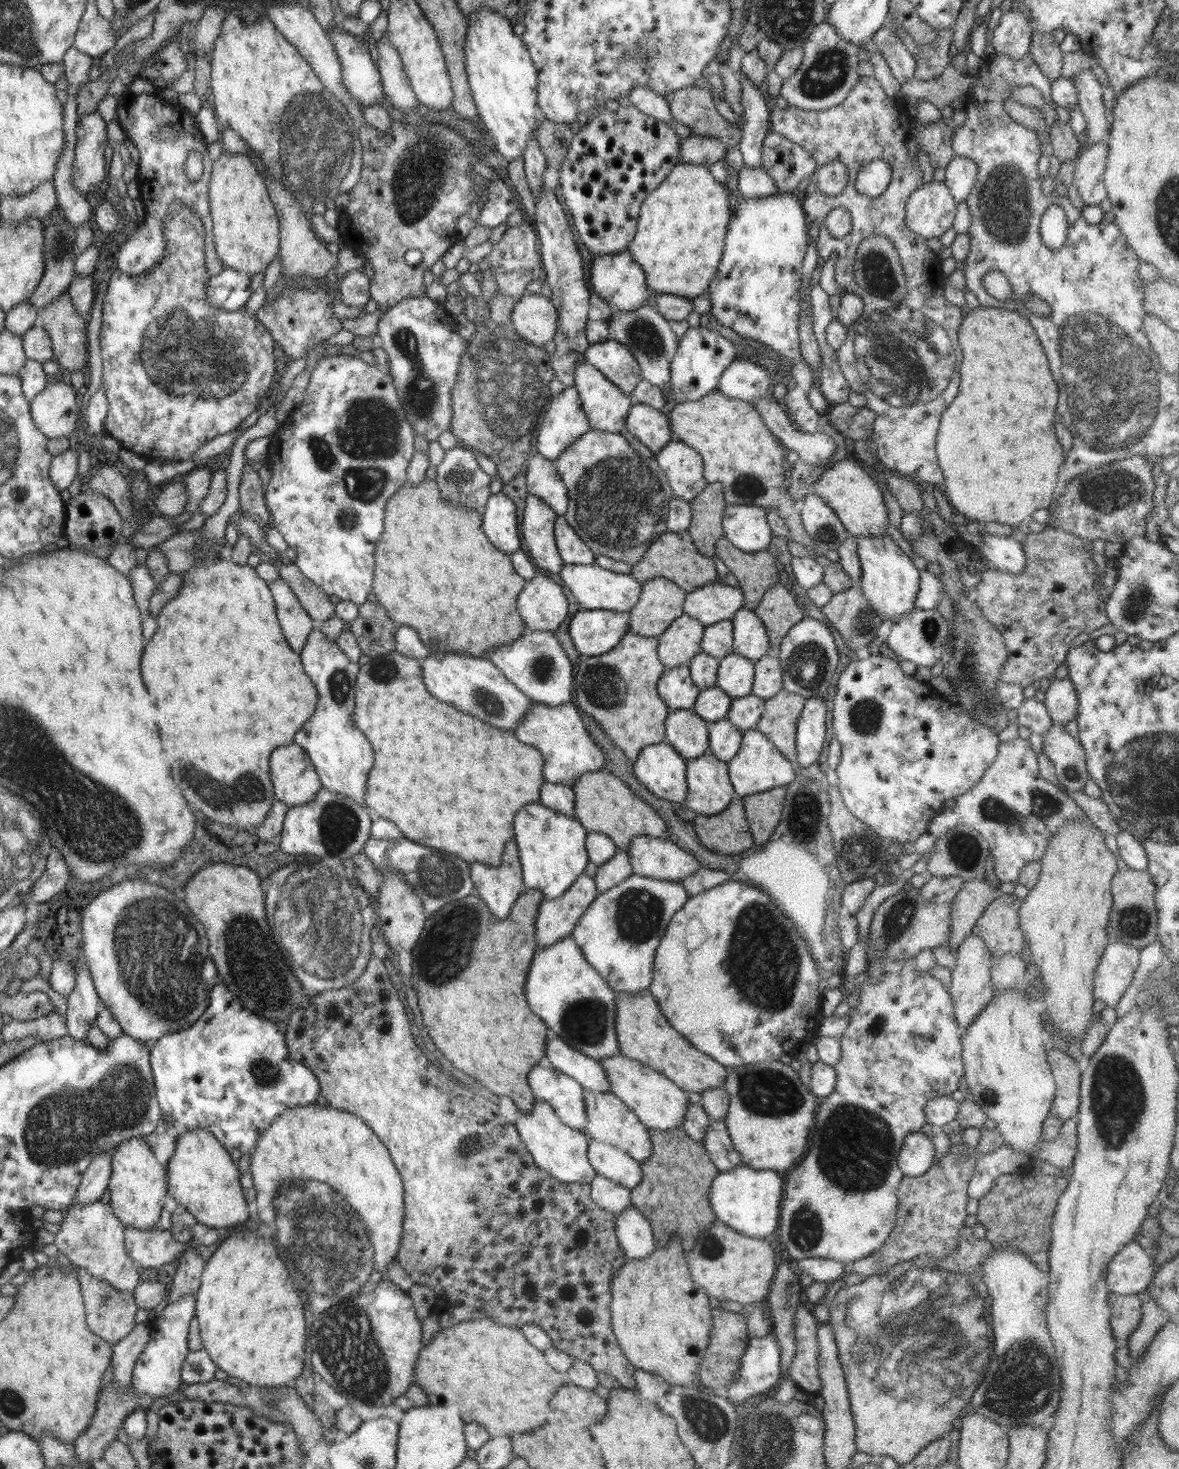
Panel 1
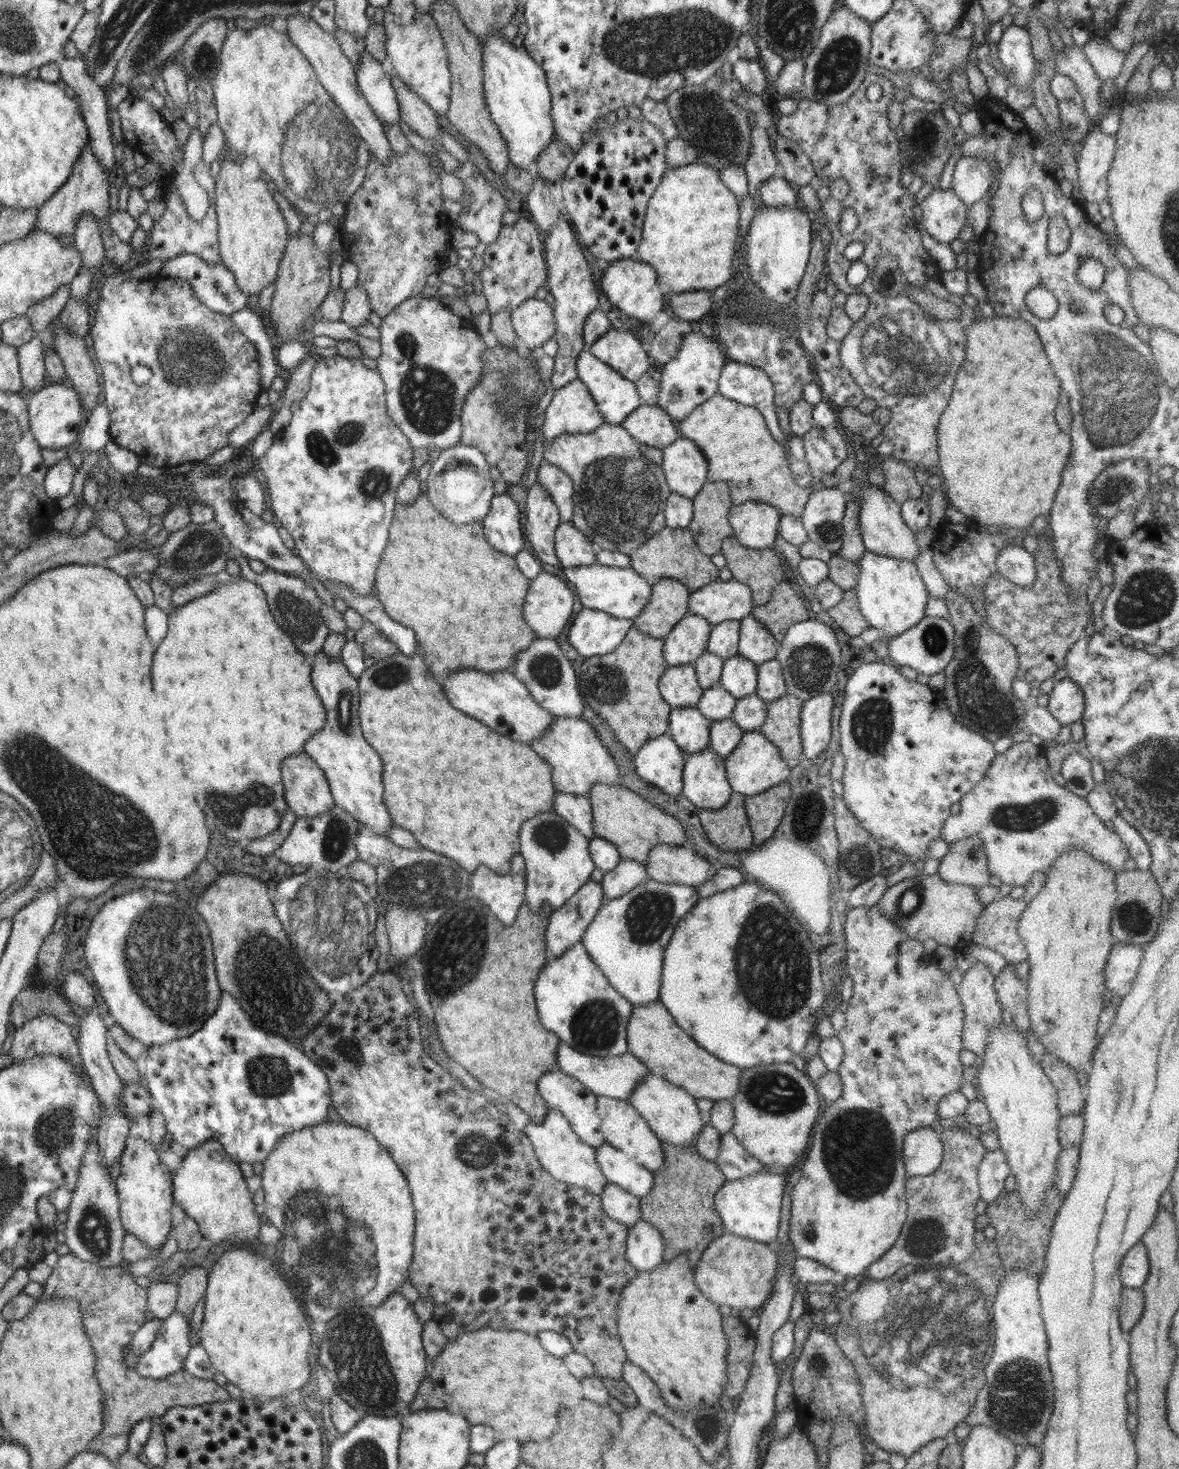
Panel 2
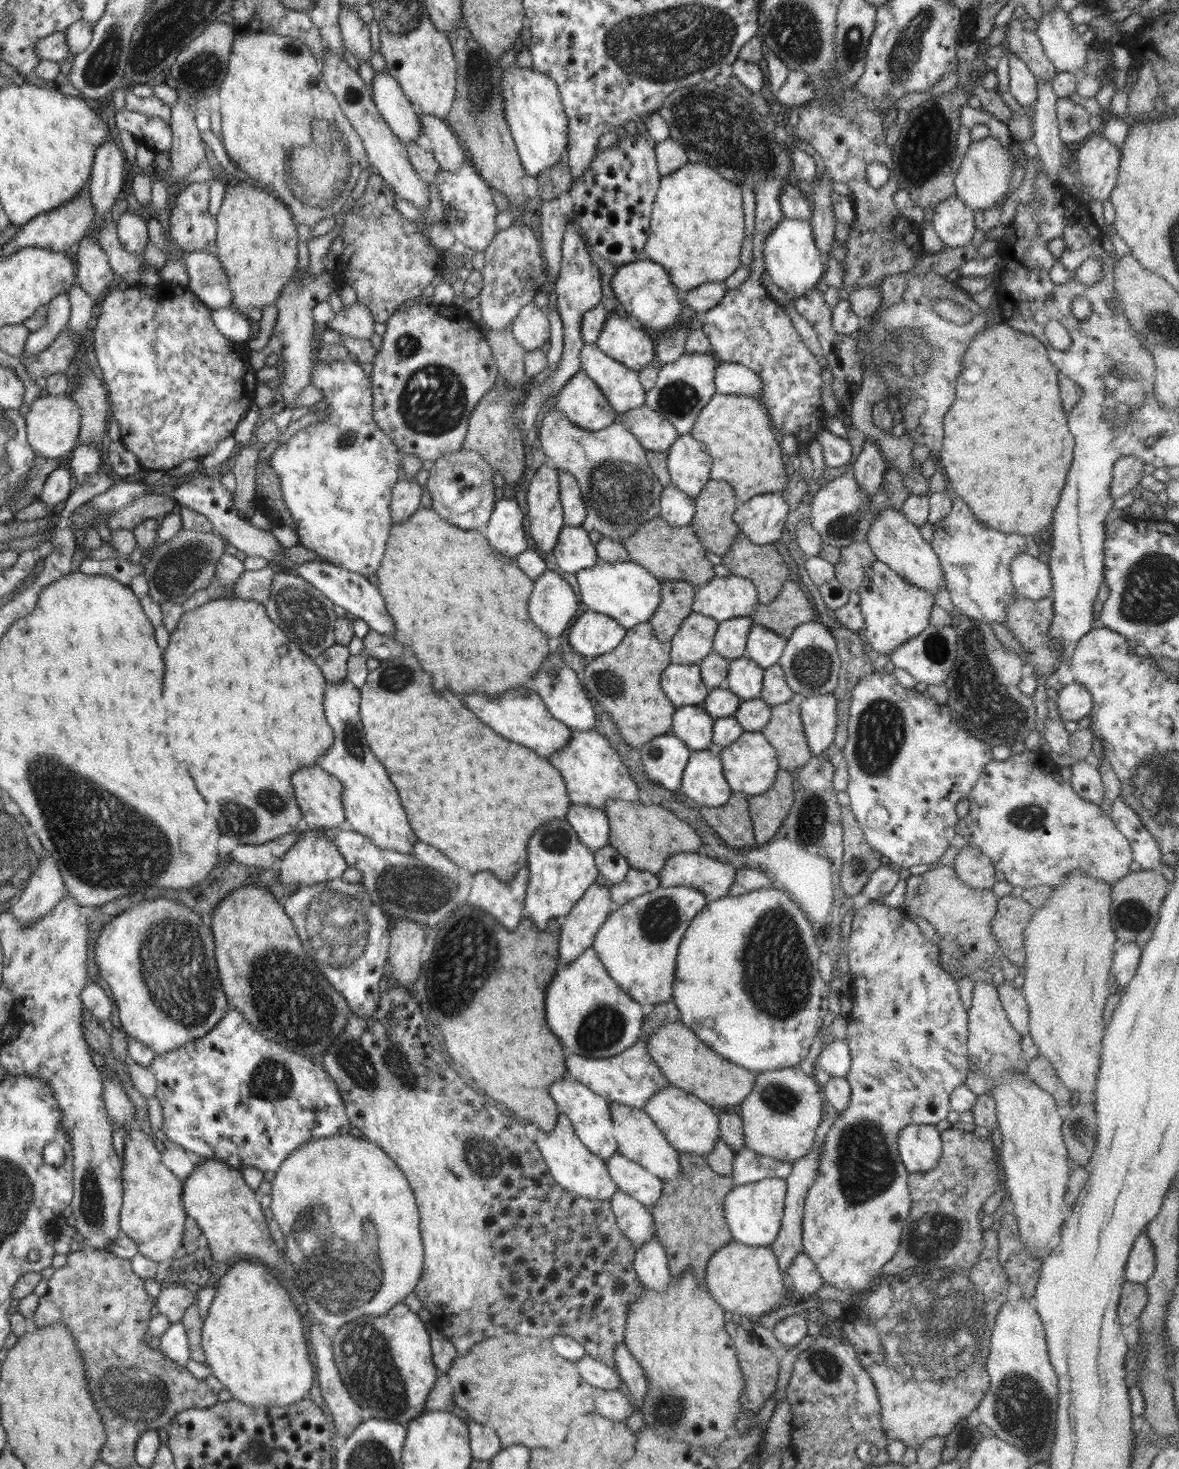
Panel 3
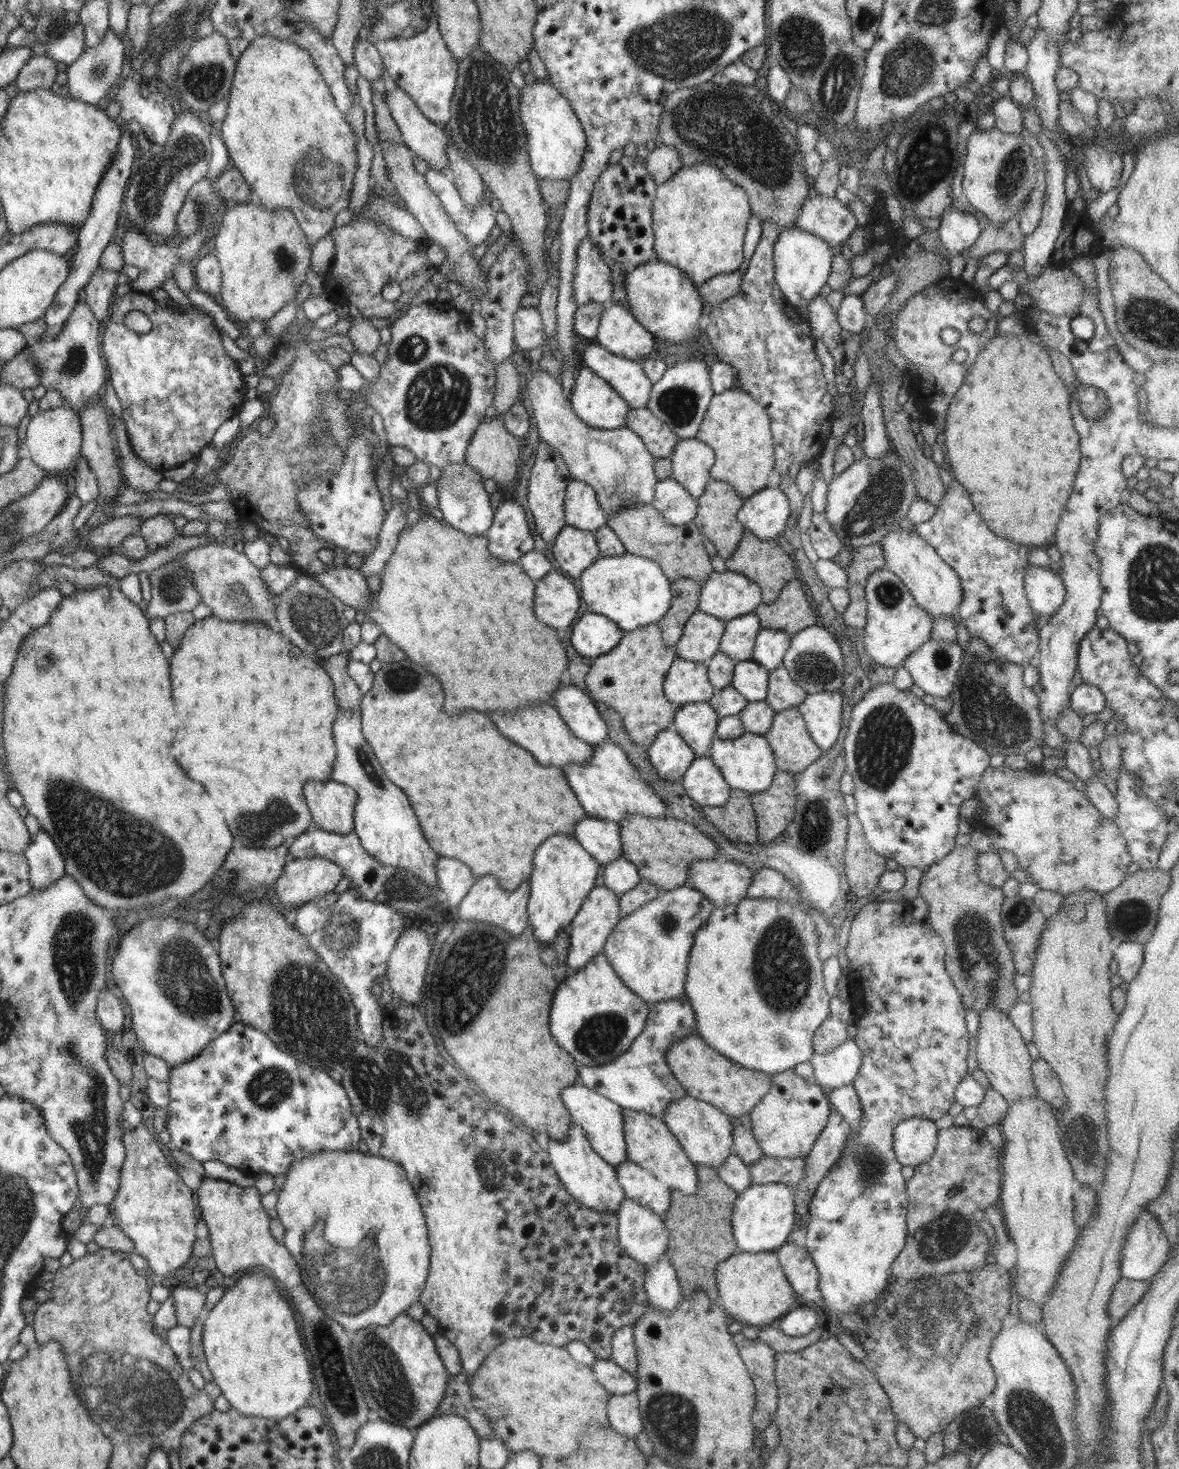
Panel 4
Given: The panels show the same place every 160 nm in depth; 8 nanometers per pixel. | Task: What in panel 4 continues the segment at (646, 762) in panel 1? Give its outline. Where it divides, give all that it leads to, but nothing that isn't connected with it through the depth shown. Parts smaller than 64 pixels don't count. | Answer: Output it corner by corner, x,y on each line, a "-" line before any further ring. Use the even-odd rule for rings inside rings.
673,727
660,731
647,749
649,761
662,780
677,781
696,758

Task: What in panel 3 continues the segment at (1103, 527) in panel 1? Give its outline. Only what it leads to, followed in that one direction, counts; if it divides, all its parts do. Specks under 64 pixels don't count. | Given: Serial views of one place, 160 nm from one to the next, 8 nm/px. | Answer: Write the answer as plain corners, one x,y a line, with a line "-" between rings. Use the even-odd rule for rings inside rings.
1134,455
1123,456
1114,464
1109,490
1114,500
1126,496
1133,488
1139,489
1140,481
1144,476
1143,467
1144,464

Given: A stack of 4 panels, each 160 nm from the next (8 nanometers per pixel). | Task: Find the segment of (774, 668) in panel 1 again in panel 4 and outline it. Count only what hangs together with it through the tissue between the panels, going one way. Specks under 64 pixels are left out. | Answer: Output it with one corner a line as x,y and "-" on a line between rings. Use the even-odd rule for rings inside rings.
783,665
769,671
765,701
775,712
797,707
806,698
807,692
790,677

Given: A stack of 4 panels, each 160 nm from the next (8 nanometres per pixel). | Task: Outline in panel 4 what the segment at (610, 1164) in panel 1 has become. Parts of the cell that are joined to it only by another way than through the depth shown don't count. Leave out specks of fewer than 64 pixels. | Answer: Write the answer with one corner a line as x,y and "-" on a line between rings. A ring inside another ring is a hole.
630,1159
624,1160
615,1169
618,1184
624,1189
626,1197
658,1215
666,1214
672,1194
667,1184

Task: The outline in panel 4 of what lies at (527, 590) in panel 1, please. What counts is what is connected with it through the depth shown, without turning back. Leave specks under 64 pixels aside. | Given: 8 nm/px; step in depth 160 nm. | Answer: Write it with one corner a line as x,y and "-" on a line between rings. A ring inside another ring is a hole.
552,570
535,581
535,592
533,606
538,620
556,630
569,630
582,601
570,579

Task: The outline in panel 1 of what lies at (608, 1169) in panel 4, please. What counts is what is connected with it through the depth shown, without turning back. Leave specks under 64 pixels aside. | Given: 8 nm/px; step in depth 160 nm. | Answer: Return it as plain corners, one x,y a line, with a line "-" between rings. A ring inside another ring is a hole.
536,1101
529,1113
516,1111
515,1128
538,1168
549,1172
563,1183
588,1183
598,1175
588,1159
589,1137
581,1130
564,1124
554,1109
544,1101

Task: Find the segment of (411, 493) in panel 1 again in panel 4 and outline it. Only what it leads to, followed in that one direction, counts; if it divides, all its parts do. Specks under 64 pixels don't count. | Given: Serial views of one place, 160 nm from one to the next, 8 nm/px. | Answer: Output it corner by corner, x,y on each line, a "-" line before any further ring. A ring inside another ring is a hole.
424,514
419,518
416,524
404,527
400,532
398,544
390,557
390,560
384,567
381,574
381,588
378,593
373,593
371,606
367,608
366,615
373,620
394,644
398,645
405,654
410,657
416,664
426,668
427,672
432,672
444,686
444,694
446,694
446,706
444,710
448,714
458,714
464,708
472,708
472,710
504,710
510,712
514,708
520,706
528,706
528,704
551,704
553,700
552,694
556,690
556,686
560,684
562,672
568,670
566,668
568,660
566,660
566,650
560,644
560,640
556,638
556,630
548,628
546,624
538,622
535,612
532,610
534,604
535,581
533,581
524,571
523,568
516,563
504,562
497,559
488,550
489,540
486,537
466,536
464,532
456,530
446,521
436,519
431,514

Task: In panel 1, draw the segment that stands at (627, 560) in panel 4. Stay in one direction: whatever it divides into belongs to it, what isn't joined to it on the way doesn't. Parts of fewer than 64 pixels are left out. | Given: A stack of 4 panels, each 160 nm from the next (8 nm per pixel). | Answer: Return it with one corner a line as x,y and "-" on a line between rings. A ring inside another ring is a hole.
596,562
584,564
564,564
559,572
564,587
572,592
582,609
607,610
618,612
630,612
631,608
638,602
641,593
641,583
628,574
612,572
602,568

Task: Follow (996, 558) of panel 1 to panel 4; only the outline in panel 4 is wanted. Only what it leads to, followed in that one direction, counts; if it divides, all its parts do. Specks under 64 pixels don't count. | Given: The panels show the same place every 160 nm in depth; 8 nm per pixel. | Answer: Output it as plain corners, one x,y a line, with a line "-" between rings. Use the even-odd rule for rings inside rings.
1028,565
1025,568
1024,590
1032,611
1050,618
1064,604
1066,589
1056,569

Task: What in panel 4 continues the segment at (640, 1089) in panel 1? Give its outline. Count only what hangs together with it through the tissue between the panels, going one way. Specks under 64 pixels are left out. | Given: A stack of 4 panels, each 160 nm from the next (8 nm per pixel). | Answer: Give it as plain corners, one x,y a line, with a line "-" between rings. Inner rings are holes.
686,1094
672,1101
660,1118
676,1137
686,1157
696,1165
706,1165
716,1170
730,1154
734,1153
732,1129
735,1126
735,1120
708,1102

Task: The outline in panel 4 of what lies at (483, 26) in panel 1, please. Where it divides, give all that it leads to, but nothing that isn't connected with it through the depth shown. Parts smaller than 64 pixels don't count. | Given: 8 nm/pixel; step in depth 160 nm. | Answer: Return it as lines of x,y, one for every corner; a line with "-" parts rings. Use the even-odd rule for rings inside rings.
532,81
521,88
520,120
527,134
527,151
531,170
538,179
568,180
579,171
587,136
568,100
549,81

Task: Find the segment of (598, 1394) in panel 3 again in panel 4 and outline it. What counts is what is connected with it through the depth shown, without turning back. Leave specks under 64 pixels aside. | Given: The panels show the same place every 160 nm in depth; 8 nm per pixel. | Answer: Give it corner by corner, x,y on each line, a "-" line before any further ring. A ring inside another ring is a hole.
635,1393
610,1396
607,1415
608,1424
628,1438
636,1438
643,1431
639,1399

